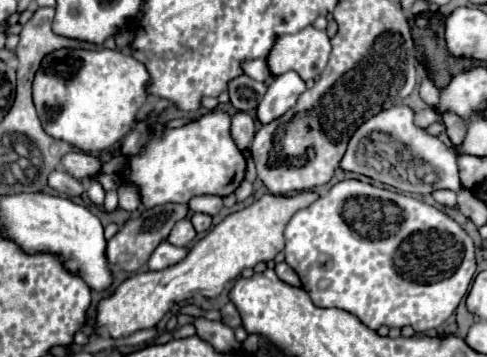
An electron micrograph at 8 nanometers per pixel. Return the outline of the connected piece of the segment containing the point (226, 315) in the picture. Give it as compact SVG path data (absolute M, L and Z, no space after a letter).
M227 301L225 305L219 307L219 311L221 311L221 323L225 323L225 325L229 325L233 329L237 329L241 325L241 317L239 317L239 313L237 313L233 303Z

